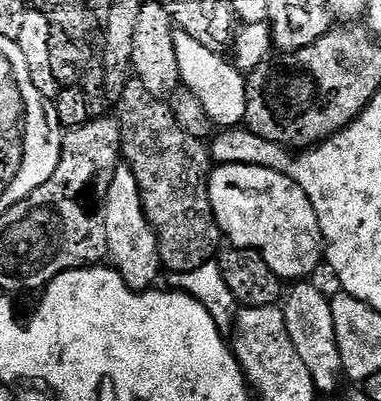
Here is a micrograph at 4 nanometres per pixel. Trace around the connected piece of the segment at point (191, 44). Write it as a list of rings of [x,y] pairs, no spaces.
[[[177,30],[173,39],[175,56],[179,59],[181,81],[184,86],[191,88],[191,92],[195,92],[195,96],[199,96],[199,101],[203,104],[203,108],[207,108],[207,116],[211,116],[214,127],[240,127],[247,112],[246,75],[238,70],[228,57],[211,48],[203,48],[203,44],[199,44],[195,36],[187,36],[187,32]]]

